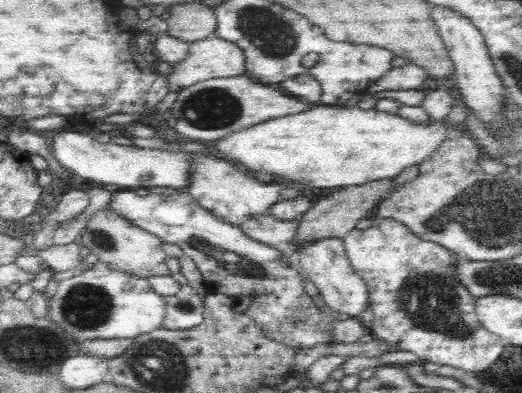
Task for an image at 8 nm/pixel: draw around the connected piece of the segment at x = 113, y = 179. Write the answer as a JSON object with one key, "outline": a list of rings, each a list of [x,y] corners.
{"outline":[[[59,129],[52,138],[50,153],[58,164],[69,173],[74,172],[80,178],[91,183],[105,184],[125,190],[137,188],[152,188],[167,186],[168,188],[182,188],[188,186],[188,155],[184,152],[140,148],[132,145],[118,145],[109,142],[99,142],[93,133],[78,130]]]}

